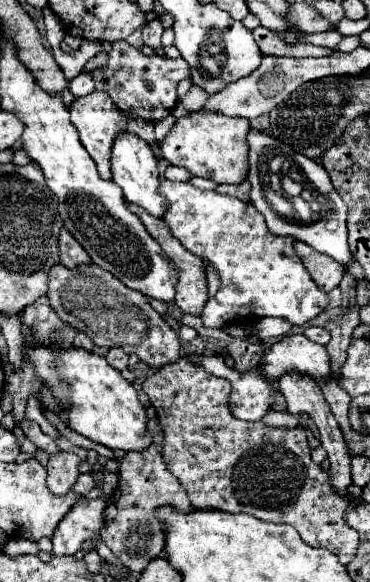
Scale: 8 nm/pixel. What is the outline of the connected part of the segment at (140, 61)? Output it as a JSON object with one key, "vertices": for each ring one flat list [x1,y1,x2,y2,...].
{"vertices":[[121,40,121,42,113,42,113,48,109,52,109,62,93,70,91,76,93,76,95,88,109,94,115,106,123,110,127,116,143,118,145,122,157,122,165,118,165,114,170,114,176,106,177,84,183,78,189,78,189,66,183,58,171,60,157,54,145,56,129,42]]}

